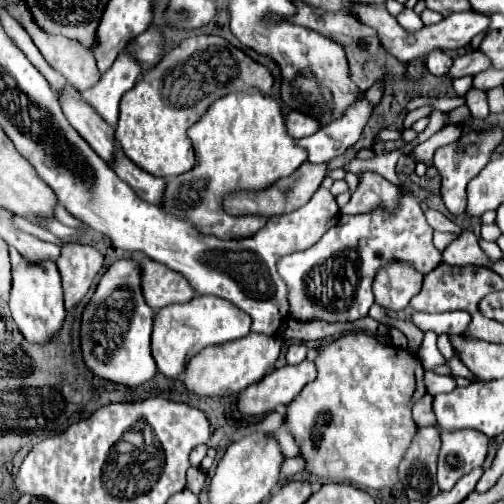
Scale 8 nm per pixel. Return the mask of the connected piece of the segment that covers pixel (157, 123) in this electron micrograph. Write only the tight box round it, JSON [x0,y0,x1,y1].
[116,36,274,178]

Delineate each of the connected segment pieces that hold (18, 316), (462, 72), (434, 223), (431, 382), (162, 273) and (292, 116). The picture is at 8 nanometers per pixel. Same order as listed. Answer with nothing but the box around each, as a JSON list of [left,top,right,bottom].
[[9,247,64,344],[450,50,492,78],[426,210,462,236],[424,370,456,396],[136,256,194,310],[284,112,320,140]]

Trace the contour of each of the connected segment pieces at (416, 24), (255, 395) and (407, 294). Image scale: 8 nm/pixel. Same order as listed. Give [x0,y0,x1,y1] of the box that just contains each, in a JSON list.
[[396,8,424,30],[238,360,316,416],[374,262,424,310]]

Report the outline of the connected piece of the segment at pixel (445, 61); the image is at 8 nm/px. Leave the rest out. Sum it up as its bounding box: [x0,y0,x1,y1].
[426,50,452,76]

